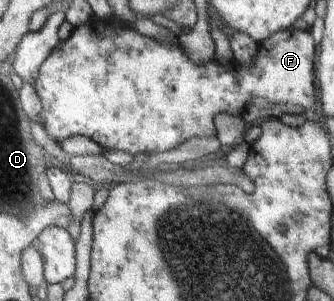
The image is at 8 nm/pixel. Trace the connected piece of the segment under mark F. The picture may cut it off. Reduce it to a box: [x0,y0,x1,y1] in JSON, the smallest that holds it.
[33,16,316,154]

